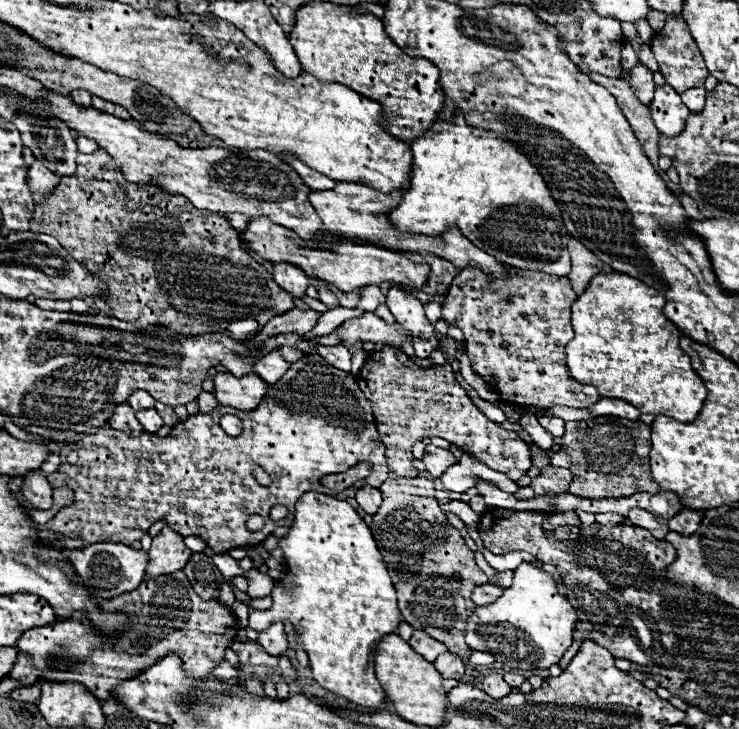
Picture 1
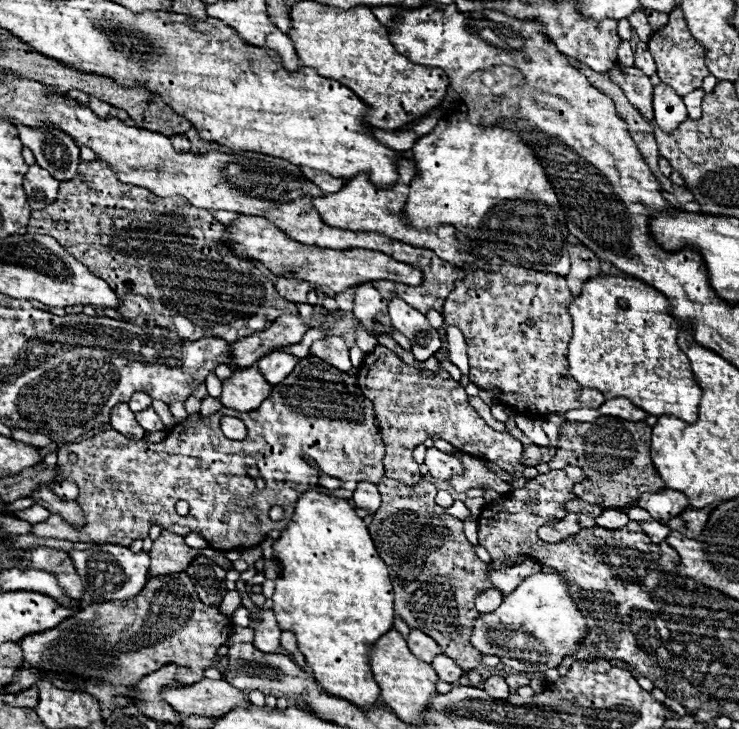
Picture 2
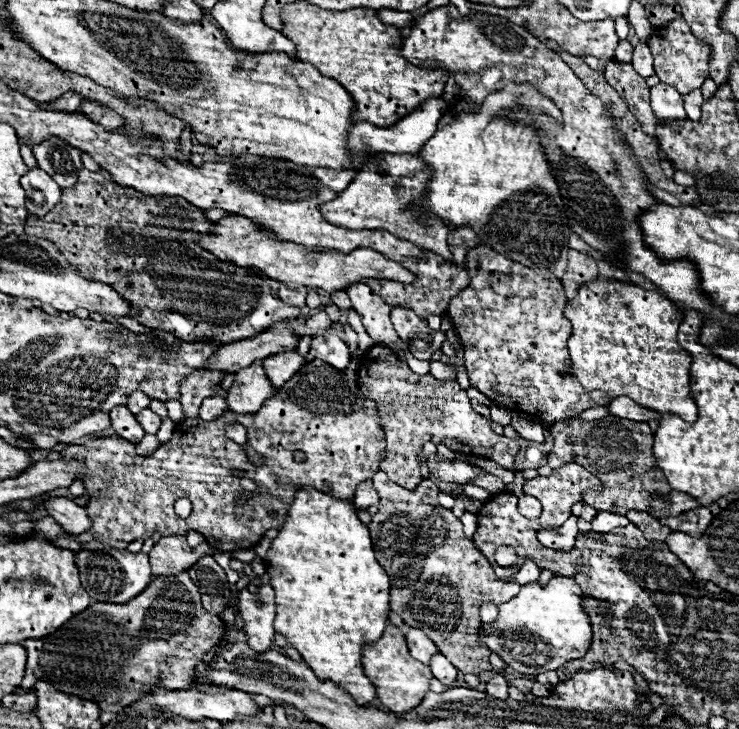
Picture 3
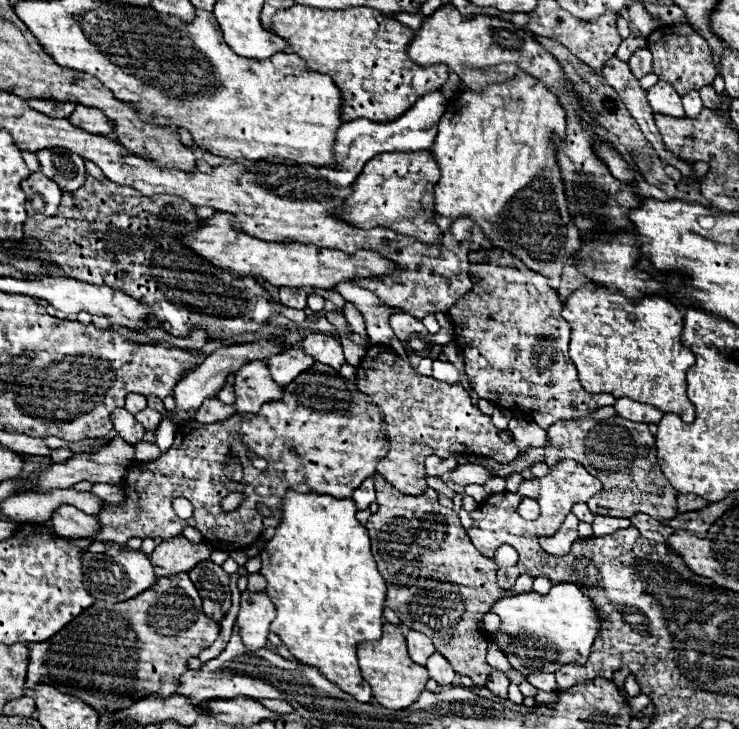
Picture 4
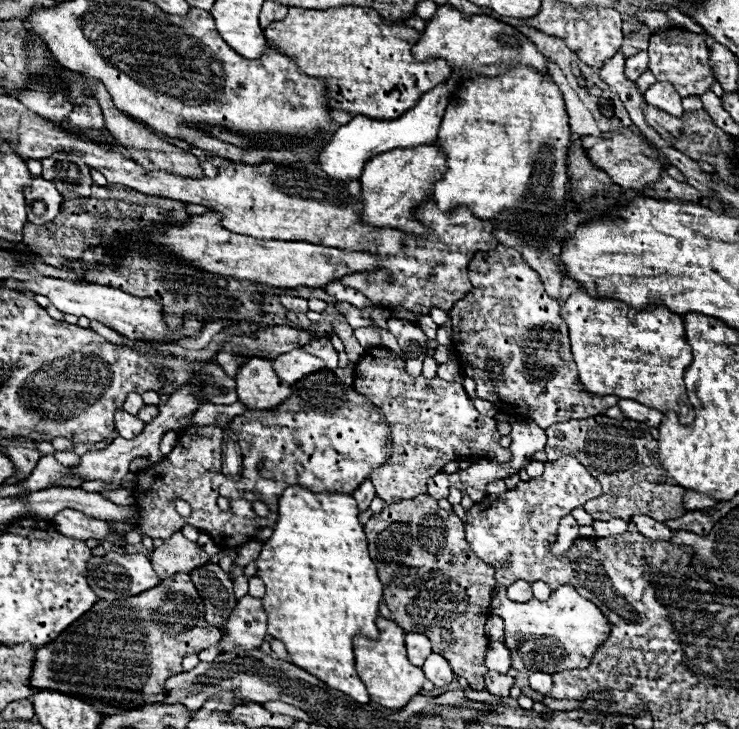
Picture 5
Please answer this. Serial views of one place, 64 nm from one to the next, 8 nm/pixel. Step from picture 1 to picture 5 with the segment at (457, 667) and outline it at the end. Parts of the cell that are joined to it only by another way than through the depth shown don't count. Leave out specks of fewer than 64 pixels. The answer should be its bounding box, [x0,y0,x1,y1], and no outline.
[422,654,454,686]

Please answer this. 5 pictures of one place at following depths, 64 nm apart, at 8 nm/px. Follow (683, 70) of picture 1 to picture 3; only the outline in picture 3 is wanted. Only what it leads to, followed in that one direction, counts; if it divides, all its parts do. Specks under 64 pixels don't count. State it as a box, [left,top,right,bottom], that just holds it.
[648,16,710,94]

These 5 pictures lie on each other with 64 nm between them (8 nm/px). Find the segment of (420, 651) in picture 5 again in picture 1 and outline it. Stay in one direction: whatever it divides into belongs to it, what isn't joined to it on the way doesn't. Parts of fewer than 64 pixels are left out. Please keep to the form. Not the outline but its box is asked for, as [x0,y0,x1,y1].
[410,630,448,660]

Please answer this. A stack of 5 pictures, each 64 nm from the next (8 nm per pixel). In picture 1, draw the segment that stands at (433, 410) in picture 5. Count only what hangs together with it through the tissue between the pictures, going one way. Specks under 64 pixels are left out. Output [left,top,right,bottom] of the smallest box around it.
[356,348,532,480]

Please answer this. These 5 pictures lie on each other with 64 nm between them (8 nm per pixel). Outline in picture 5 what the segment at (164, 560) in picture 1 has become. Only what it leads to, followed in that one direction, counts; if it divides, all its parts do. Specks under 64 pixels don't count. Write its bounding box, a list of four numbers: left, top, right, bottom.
[150,532,210,578]

